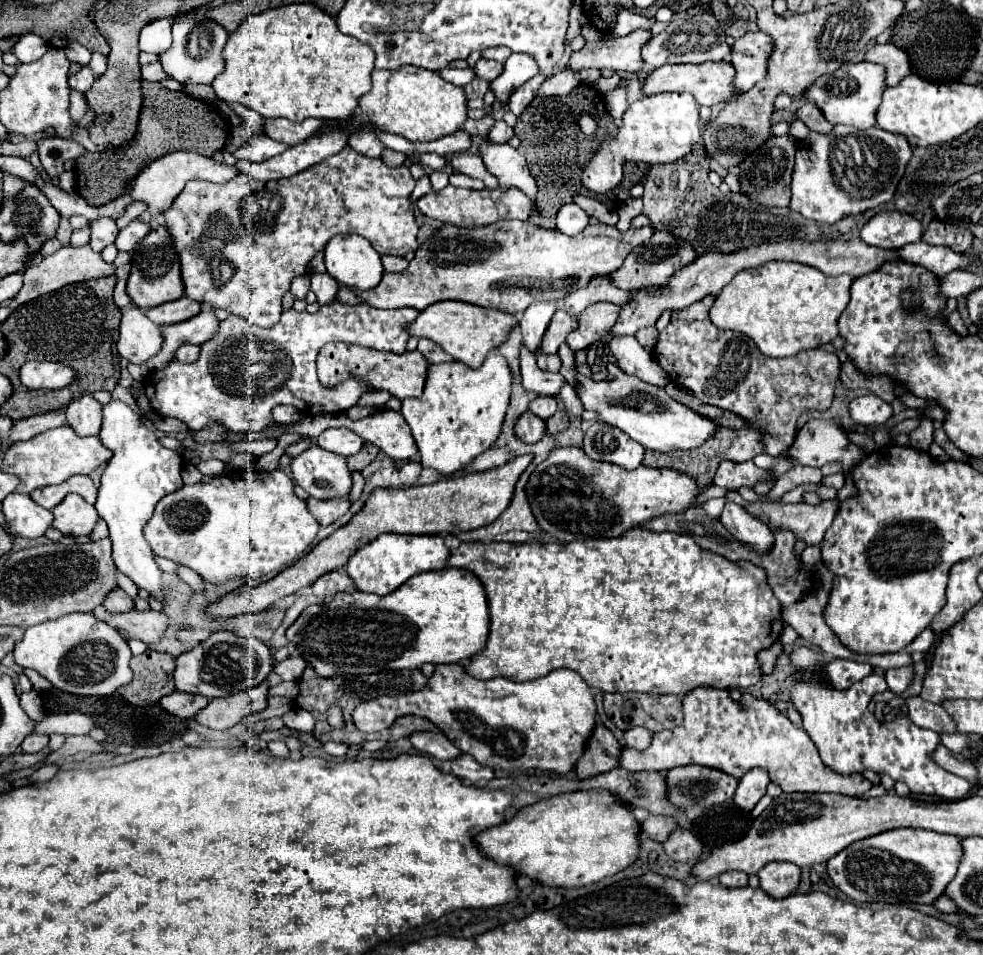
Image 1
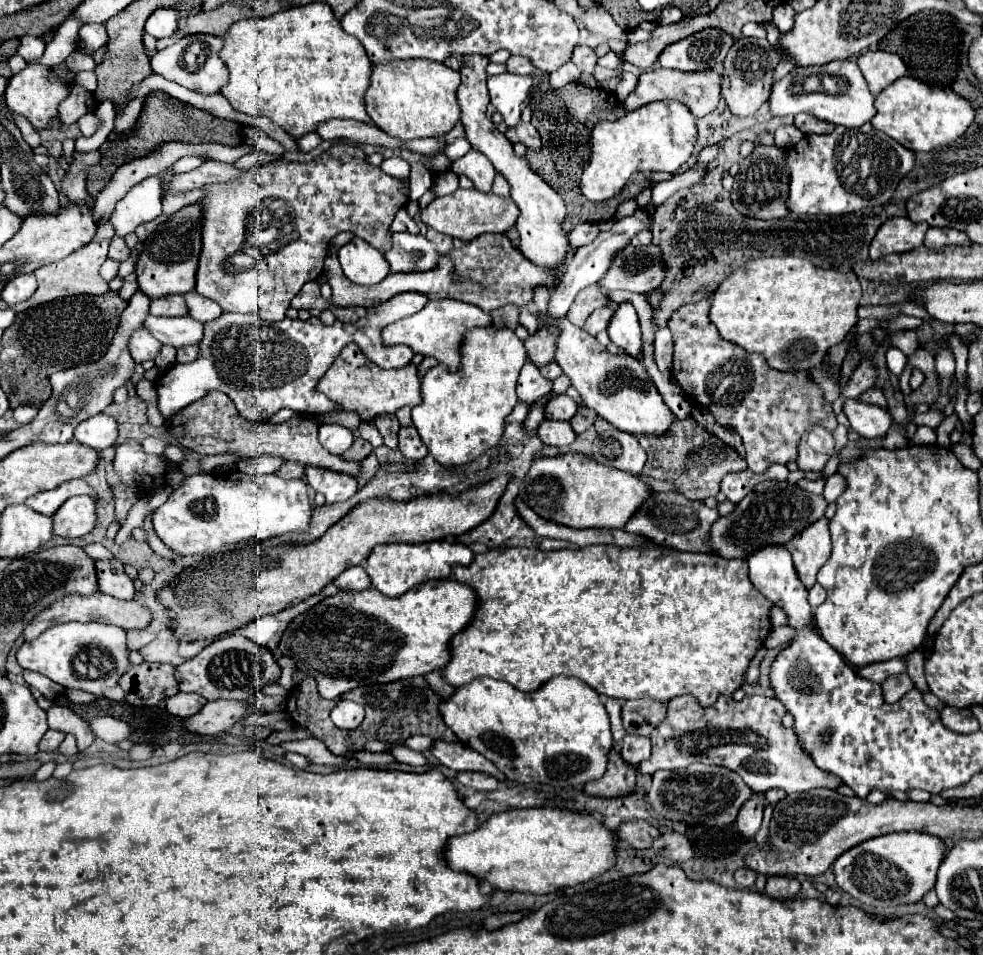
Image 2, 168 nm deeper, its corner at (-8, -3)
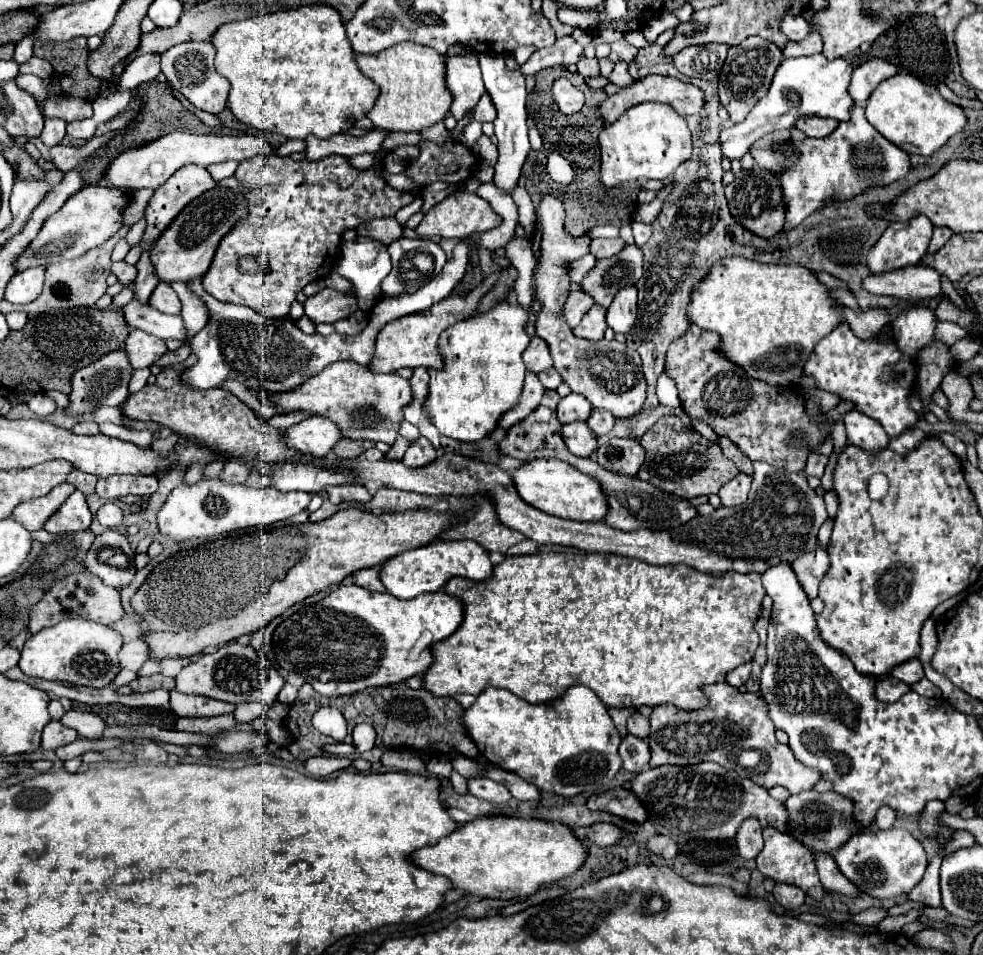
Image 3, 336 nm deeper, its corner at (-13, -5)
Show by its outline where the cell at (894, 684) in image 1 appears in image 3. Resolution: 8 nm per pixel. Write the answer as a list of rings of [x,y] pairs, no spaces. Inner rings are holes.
[[[883,676],[883,678],[879,678],[879,682],[877,682],[875,696],[879,696],[879,700],[883,700],[883,702],[895,702],[895,700],[899,700],[903,694],[907,694],[909,690],[911,690],[911,686],[903,684],[901,680],[895,680],[893,676]]]

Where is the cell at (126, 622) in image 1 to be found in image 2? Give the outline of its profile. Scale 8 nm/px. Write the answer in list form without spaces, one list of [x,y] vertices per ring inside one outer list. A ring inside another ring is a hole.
[[[70,594],[66,598],[60,598],[58,602],[54,602],[54,606],[42,610],[42,614],[36,614],[34,622],[28,624],[24,628],[24,640],[32,640],[38,638],[46,628],[60,624],[60,622],[70,622],[70,620],[80,620],[80,622],[102,622],[102,624],[114,624],[120,626],[124,630],[140,630],[144,626],[150,624],[152,614],[136,600],[118,600],[114,596],[108,594],[90,594],[90,596],[78,596],[78,594]]]

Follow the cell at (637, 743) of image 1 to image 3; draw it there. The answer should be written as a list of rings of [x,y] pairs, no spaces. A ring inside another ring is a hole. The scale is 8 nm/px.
[[[627,734],[621,740],[619,754],[623,758],[623,768],[629,770],[629,772],[637,772],[639,774],[639,772],[643,772],[643,770],[649,768],[651,750],[649,750],[649,744],[643,738]]]

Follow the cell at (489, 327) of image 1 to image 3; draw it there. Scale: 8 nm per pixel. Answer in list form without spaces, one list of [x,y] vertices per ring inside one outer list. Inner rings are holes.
[[[495,272],[485,277],[478,286],[470,292],[459,294],[458,286],[453,290],[451,296],[447,296],[445,300],[433,304],[431,308],[423,310],[423,312],[415,312],[403,320],[393,320],[389,322],[377,336],[377,348],[375,348],[375,360],[371,362],[371,370],[373,372],[395,372],[403,366],[409,368],[417,368],[417,366],[425,366],[425,368],[437,368],[441,370],[445,366],[445,360],[439,352],[439,338],[441,334],[461,322],[467,320],[469,316],[473,316],[477,312],[478,302],[481,297],[487,293],[493,284],[498,280],[500,272]]]

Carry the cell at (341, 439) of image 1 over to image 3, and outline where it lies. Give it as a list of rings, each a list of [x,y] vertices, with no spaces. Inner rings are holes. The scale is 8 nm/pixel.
[[[313,416],[297,426],[287,428],[283,432],[283,438],[291,448],[297,448],[317,458],[325,458],[331,454],[333,446],[343,438],[343,434],[339,426],[329,418]]]

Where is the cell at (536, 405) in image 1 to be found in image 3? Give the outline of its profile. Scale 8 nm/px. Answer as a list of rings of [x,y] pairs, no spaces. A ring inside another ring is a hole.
[[[569,394],[561,398],[557,406],[557,418],[561,424],[571,424],[571,422],[585,422],[587,416],[591,414],[591,404],[583,394]]]

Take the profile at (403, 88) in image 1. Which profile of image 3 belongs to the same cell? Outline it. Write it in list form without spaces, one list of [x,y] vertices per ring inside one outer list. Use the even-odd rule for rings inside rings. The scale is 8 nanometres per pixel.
[[[395,44],[395,48],[387,48],[387,52],[379,52],[379,56],[357,54],[357,66],[381,88],[369,112],[369,120],[375,128],[389,132],[421,132],[445,120],[451,110],[453,96],[445,86],[445,58],[433,48],[421,44]]]

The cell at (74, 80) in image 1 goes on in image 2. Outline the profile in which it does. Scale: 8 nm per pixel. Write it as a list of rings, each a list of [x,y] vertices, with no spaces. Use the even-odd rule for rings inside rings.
[[[72,86],[68,98],[58,106],[58,118],[62,120],[62,124],[74,124],[78,122],[80,116],[84,116],[88,112],[86,106],[86,90],[82,86]]]

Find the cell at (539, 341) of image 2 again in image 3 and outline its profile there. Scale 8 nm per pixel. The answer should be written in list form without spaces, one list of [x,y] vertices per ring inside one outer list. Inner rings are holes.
[[[533,336],[527,350],[523,352],[523,362],[527,364],[527,368],[535,374],[547,370],[553,366],[553,360],[551,360],[551,354],[549,354],[549,348],[545,344],[543,338],[539,336]]]

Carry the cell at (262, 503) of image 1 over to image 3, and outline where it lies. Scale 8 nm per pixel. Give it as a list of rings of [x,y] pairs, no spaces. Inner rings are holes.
[[[203,478],[197,484],[179,484],[157,514],[161,536],[171,542],[193,538],[215,540],[223,534],[253,526],[269,526],[303,512],[311,502],[309,492],[281,492],[273,486],[251,488],[247,484],[229,484],[219,478]]]

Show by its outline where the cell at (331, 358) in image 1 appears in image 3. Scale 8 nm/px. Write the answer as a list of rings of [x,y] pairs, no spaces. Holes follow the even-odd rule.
[[[351,360],[329,364],[319,376],[313,376],[295,392],[283,392],[283,396],[267,396],[261,392],[259,398],[271,400],[285,410],[309,410],[319,416],[331,418],[339,424],[339,430],[345,438],[351,440],[373,440],[393,444],[399,436],[399,424],[403,420],[403,408],[413,402],[413,392],[409,380],[401,378],[395,372],[375,374],[369,368],[355,364]]]

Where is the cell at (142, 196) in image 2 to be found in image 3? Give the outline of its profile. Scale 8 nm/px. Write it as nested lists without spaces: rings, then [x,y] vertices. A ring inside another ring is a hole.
[[[141,218],[139,222],[135,222],[131,228],[129,228],[129,232],[127,232],[127,242],[131,244],[131,246],[135,246],[141,238],[143,238],[143,234],[145,234],[145,218]]]

